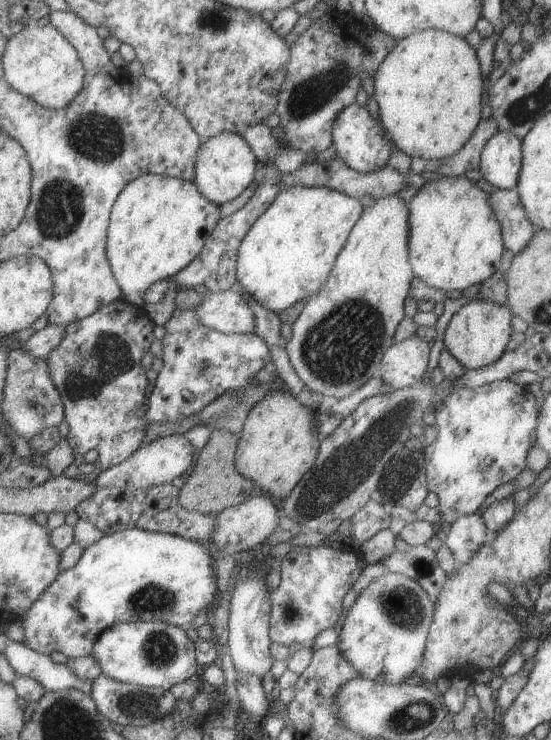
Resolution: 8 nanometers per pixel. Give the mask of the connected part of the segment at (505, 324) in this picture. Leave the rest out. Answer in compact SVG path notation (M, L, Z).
M478 295L472 297L469 303L461 306L450 319L443 332L444 348L455 357L466 369L478 369L487 366L501 358L509 341L509 334L517 325L508 306L499 306L481 300Z

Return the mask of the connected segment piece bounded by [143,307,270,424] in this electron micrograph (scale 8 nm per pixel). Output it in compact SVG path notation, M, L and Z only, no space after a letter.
M175 307L170 318L163 324L165 334L160 340L162 344L162 366L157 370L156 380L145 406L143 420L145 424L167 423L193 416L195 412L205 408L211 400L225 390L237 390L247 386L249 378L260 368L269 368L270 356L267 345L255 333L223 334L213 328L205 328L197 322L195 308L180 310Z

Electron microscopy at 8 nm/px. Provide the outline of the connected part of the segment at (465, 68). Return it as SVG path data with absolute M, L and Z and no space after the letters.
M425 29L403 37L396 41L391 52L381 60L381 64L377 66L377 70L375 70L372 79L373 96L379 111L378 122L386 132L388 138L394 144L395 148L401 150L401 152L404 152L407 156L410 156L411 159L413 157L419 157L424 159L441 160L441 158L451 156L451 154L457 152L461 148L462 144L467 142L467 139L473 134L473 130L475 130L475 127L479 124L479 112L482 107L481 96L483 96L484 82L481 78L480 66L475 51L469 46L469 44L467 44L467 42L465 42L465 39L460 36L455 36L450 32L439 29Z

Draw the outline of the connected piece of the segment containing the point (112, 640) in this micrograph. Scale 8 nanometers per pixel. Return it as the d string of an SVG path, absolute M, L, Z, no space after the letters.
M157 621L119 622L105 628L89 656L97 662L101 674L111 680L166 691L195 674L198 665L194 642L187 638L185 628Z

